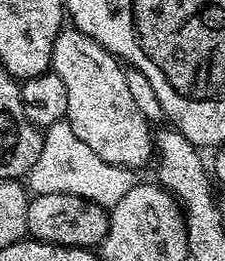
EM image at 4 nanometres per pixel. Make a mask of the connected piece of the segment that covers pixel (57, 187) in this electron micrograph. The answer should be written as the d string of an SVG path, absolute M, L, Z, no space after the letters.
M66 119L58 120L56 124L46 128L42 135L40 157L25 177L26 187L34 195L77 194L77 198L97 202L109 210L121 198L125 198L136 184L137 176L132 169L122 168L118 164L107 163L99 158L90 146L85 146L85 142L81 142L81 138L73 134Z

